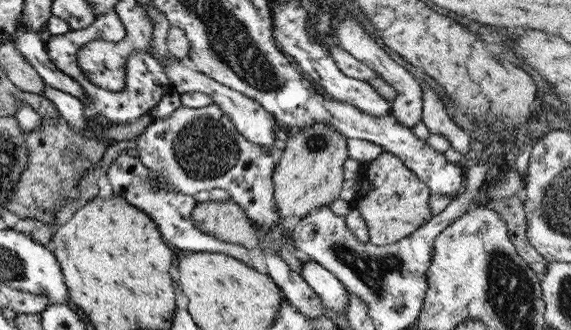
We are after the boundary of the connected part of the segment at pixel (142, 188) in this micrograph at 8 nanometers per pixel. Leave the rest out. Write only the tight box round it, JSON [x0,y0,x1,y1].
[105,151,252,266]

